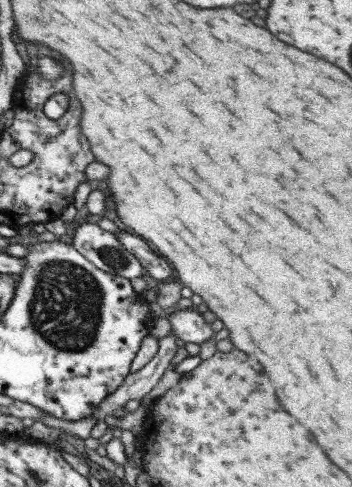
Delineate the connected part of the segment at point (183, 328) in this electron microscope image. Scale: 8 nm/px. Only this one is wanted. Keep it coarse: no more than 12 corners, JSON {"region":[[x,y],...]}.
{"region":[[190,307],[167,317],[172,333],[200,345],[215,337],[203,315]]}

